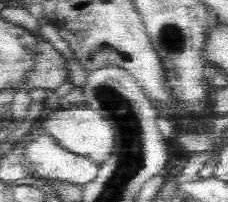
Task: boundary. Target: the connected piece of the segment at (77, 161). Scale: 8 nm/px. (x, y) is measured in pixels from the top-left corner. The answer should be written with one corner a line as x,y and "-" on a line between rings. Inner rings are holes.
38,126
32,129
31,140
23,155
26,160
34,161
37,171
48,178
62,178
83,184
98,173
99,165
96,162
62,147
56,138
46,135

